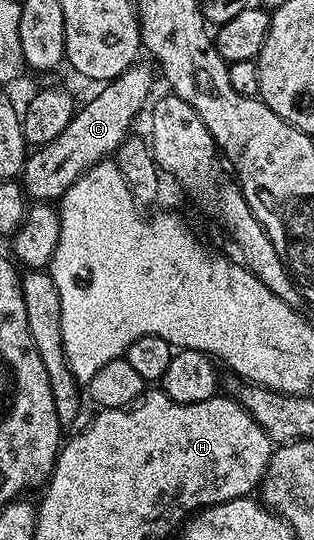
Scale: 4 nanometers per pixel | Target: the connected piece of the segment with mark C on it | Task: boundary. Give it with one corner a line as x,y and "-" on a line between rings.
133,64
129,66
128,69
124,71
124,73
118,75
117,78
112,79
111,82
103,83
103,85
101,85
99,89
97,89
100,91
98,91
97,94
94,95
93,98
90,99
89,102
85,104
85,106
83,103
83,105
81,105
79,109
77,109
76,113
73,114
72,119
70,120
70,124
66,124
66,128
62,128
62,132
58,136
54,136
54,140
50,140
50,144
46,144
45,146
33,149
31,153
29,153
27,157
25,157
24,168
22,171
22,185
24,187
25,195
27,195
27,197
31,199
33,203
38,203
38,202
46,202
49,204
55,203
57,200
60,199
60,197
63,194
65,194
65,192
67,192
70,189
70,187
74,185
76,181
79,180
81,176
83,176
83,174
85,174
85,172
88,171
88,169
91,166
97,166
99,162
103,162
109,156
115,155
116,149
118,149
118,147
120,147
120,145
123,144
125,138
129,137
131,130
128,129
131,128
132,121
134,121
135,118
139,116
140,109
143,108
144,101
147,100
148,93
150,93
152,90
152,74
150,71
147,70
146,67
140,65
141,64

